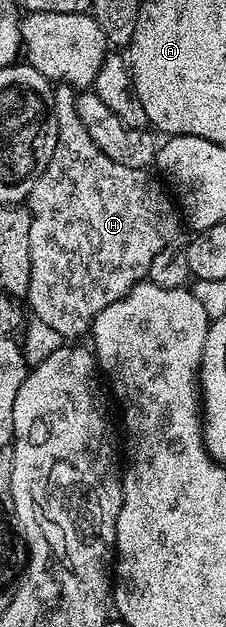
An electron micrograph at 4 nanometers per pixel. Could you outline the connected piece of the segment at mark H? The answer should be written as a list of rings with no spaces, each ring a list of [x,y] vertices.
[[[60,83],[54,89],[53,103],[57,118],[57,146],[29,197],[31,269],[25,300],[35,311],[32,312],[34,319],[57,330],[60,338],[67,338],[79,336],[82,332],[84,335],[105,306],[113,306],[113,302],[129,294],[134,284],[147,280],[153,258],[157,258],[157,254],[161,254],[161,250],[168,247],[178,234],[181,216],[168,189],[158,179],[155,181],[150,171],[113,162],[113,158],[89,138],[89,130],[85,130],[79,117],[76,89]]]

